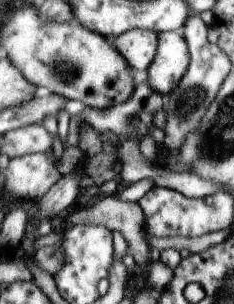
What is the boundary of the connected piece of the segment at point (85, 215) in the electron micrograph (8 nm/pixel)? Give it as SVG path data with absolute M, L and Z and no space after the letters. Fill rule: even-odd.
M114 193L91 203L90 206L84 207L84 209L76 211L76 213L72 213L70 219L72 219L72 223L76 224L102 225L110 232L123 231L124 238L128 242L128 252L135 257L135 262L146 270L150 268L150 249L148 243L146 243L148 233L145 231L145 218L142 209L137 202L120 201L117 194Z

